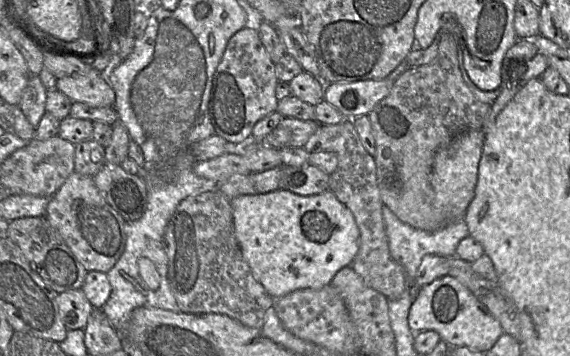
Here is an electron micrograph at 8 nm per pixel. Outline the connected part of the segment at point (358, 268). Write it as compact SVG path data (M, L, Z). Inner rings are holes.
M352 120L319 125L303 148L309 154L321 151L336 154L337 168L329 175L328 190L351 211L359 230L359 248L351 268L368 287L384 295L388 301L397 300L407 289L407 277L403 268L391 257L382 217L383 203L377 185L375 161L363 147Z

